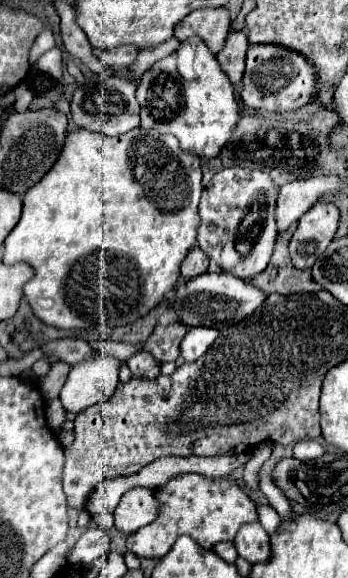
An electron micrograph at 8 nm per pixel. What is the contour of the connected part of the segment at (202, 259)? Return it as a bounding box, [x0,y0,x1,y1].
[181,245,209,281]

